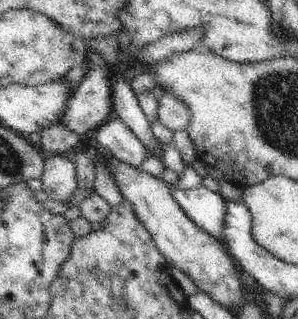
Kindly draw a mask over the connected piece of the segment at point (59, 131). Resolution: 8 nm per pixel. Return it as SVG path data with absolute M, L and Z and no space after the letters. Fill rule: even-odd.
M56 123L40 132L42 143L38 147L46 156L73 154L74 148L80 146L80 135L72 132L64 124Z

